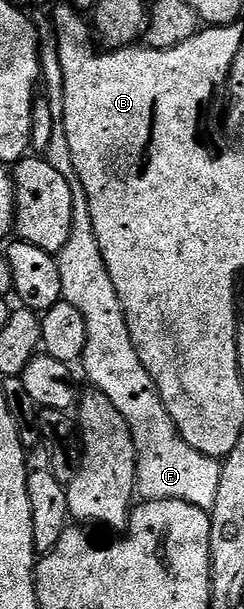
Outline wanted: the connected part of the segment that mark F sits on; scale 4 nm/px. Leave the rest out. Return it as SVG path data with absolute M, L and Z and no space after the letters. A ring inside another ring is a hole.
M44 43L40 46L40 76L42 93L49 103L53 119L53 134L46 150L46 160L50 167L54 167L54 171L58 171L58 175L62 175L62 179L66 179L70 187L72 230L56 257L56 263L64 292L63 300L76 307L86 321L86 347L82 358L84 373L92 380L91 388L106 395L106 399L114 403L118 415L122 415L130 431L136 448L136 493L145 501L178 499L211 511L214 499L218 499L218 483L222 483L221 462L217 458L202 455L202 451L194 451L194 447L182 439L158 395L154 379L150 379L130 339L118 291L114 291L110 271L106 271L106 263L93 235L86 191L82 191L82 183L70 159L64 126L62 63L55 44Z

